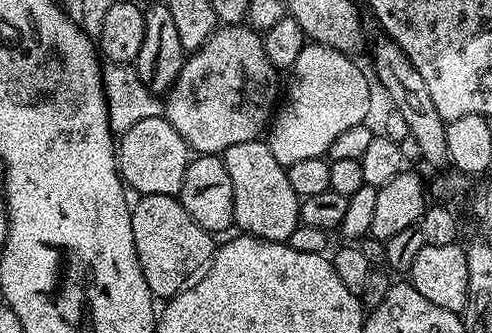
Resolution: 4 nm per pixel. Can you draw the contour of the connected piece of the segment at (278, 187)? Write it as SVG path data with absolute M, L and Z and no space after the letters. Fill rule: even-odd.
M254 138L245 144L233 144L233 148L224 150L222 155L225 172L233 180L233 216L235 226L242 233L253 238L270 242L286 242L289 236L301 225L299 204L301 199L289 185L287 167L273 156L266 141Z

